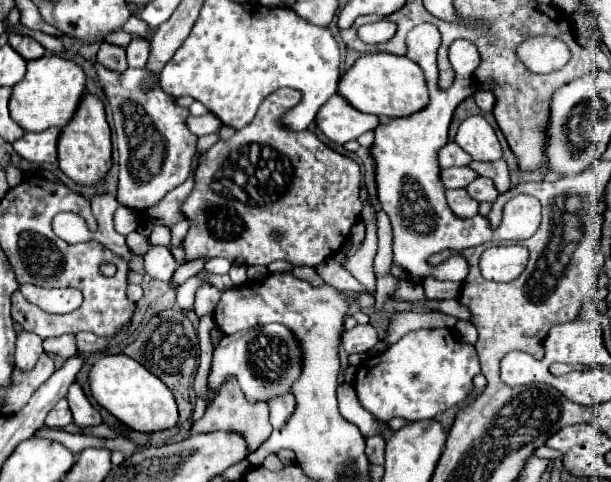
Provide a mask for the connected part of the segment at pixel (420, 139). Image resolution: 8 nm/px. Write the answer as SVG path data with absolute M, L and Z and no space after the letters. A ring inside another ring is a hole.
M421 23L407 35L407 57L415 61L423 71L429 87L429 107L419 111L417 115L405 119L393 119L387 125L379 125L375 129L375 143L371 147L373 159L377 163L377 193L381 209L391 219L393 225L393 261L407 269L413 275L413 281L421 281L425 275L433 275L441 281L457 281L463 283L469 271L467 261L459 255L467 247L477 247L487 243L487 239L503 239L503 241L517 241L529 239L539 223L541 223L541 203L531 195L517 195L513 197L503 209L502 221L497 229L489 227L489 221L481 215L473 219L455 217L445 201L445 187L441 183L441 167L437 161L437 151L447 143L447 131L453 117L455 107L469 95L477 91L477 81L473 77L475 69L479 67L479 55L473 43L469 41L453 41L449 49L449 59L455 69L455 79L449 89L439 87L437 77L437 47L439 47L439 29L431 23ZM441 251L455 251L447 261L441 265L429 265L427 259Z

